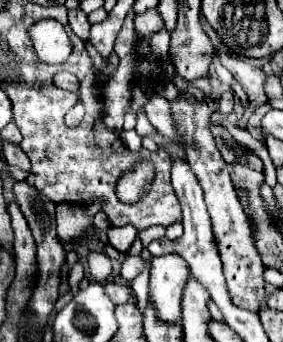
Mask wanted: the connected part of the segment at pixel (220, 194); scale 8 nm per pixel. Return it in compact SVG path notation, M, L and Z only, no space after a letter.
M180 90L182 94L178 96L176 102L172 102L172 120L174 126L180 134L180 142L182 148L186 152L188 164L192 166L192 172L196 174L202 190L204 190L204 200L212 218L212 228L214 228L214 236L218 242L218 250L220 250L220 258L224 264L224 276L226 276L226 284L228 284L228 292L232 298L232 304L236 304L238 308L244 310L252 310L258 312L264 302L266 302L266 284L264 284L264 264L260 260L260 254L254 246L250 228L248 228L248 218L242 212L242 206L238 202L234 184L230 180L230 172L228 172L228 164L224 162L220 150L216 148L216 140L210 132L210 114L214 112L214 94L212 92L204 92L202 96L202 106L190 106L188 104L188 90Z

